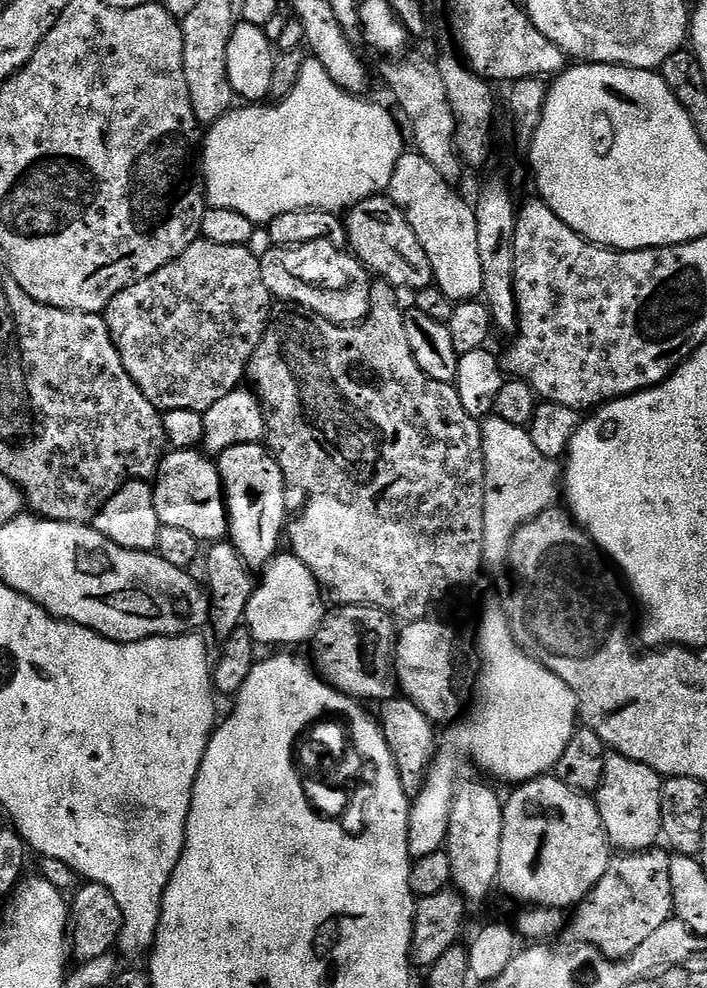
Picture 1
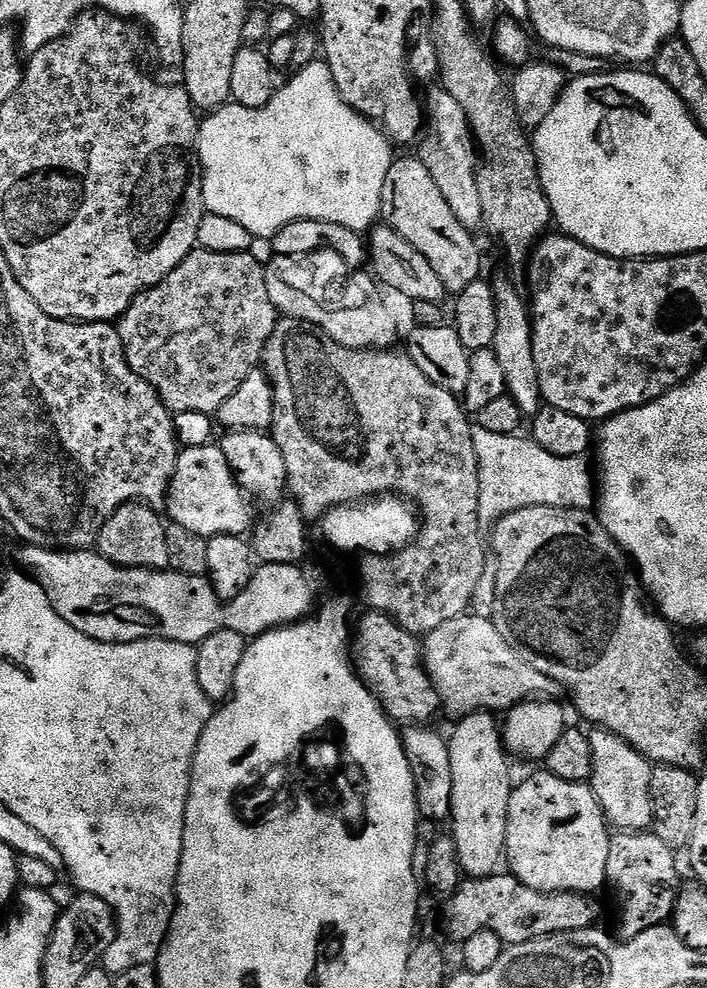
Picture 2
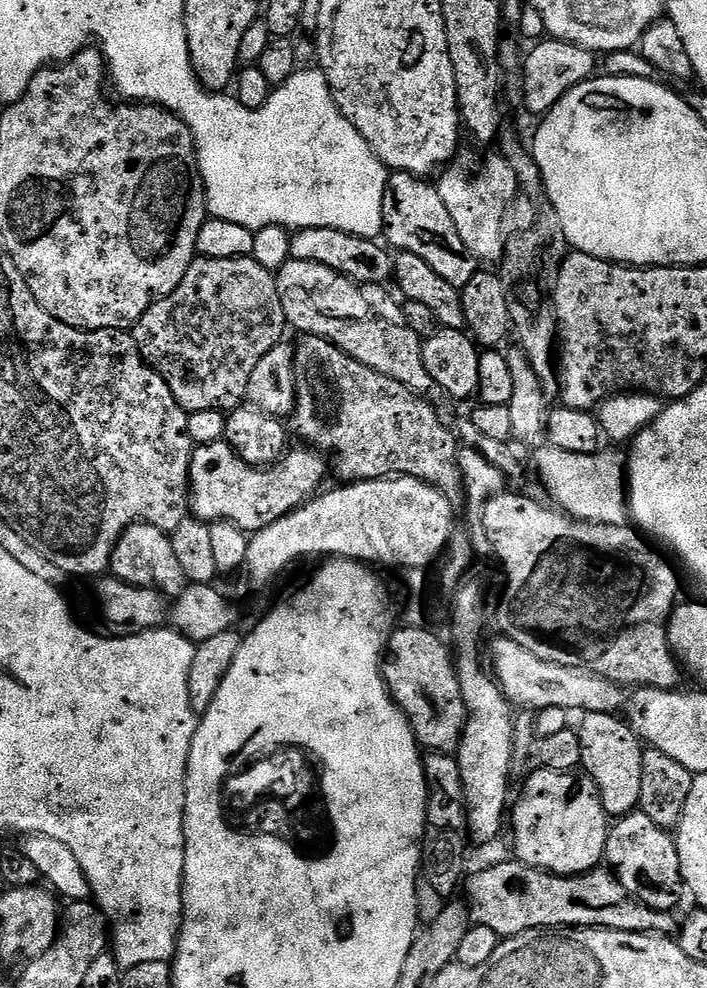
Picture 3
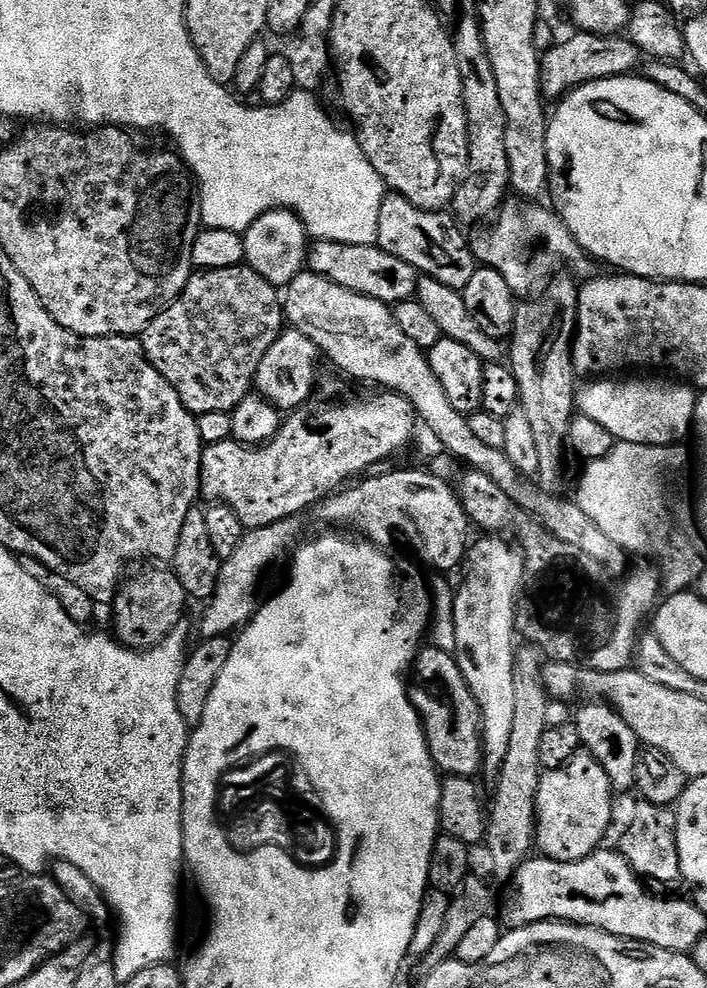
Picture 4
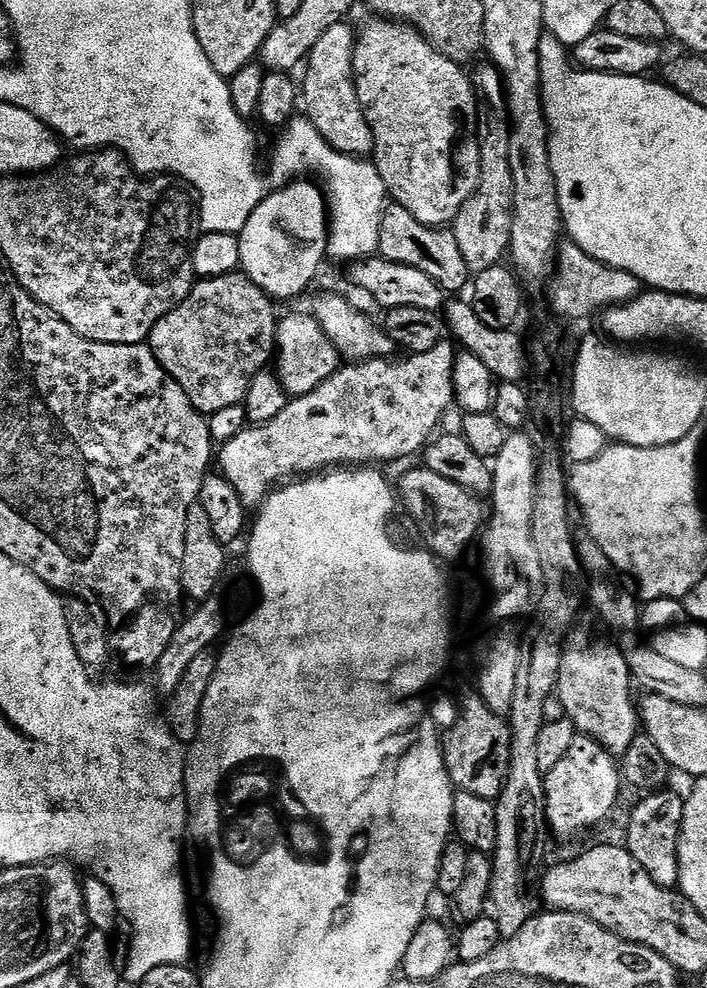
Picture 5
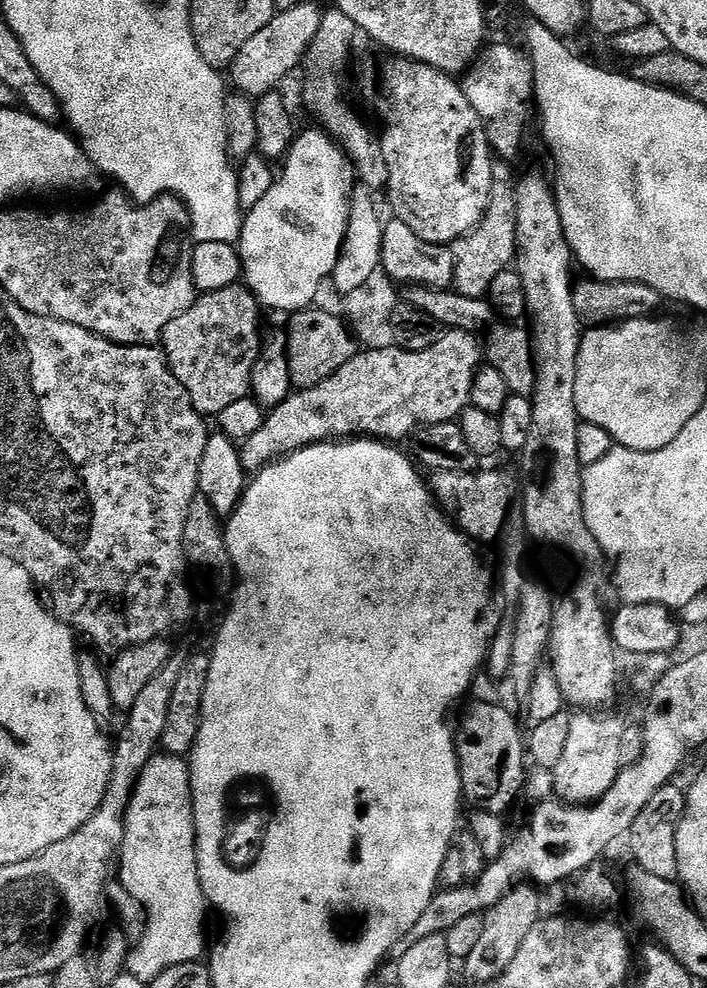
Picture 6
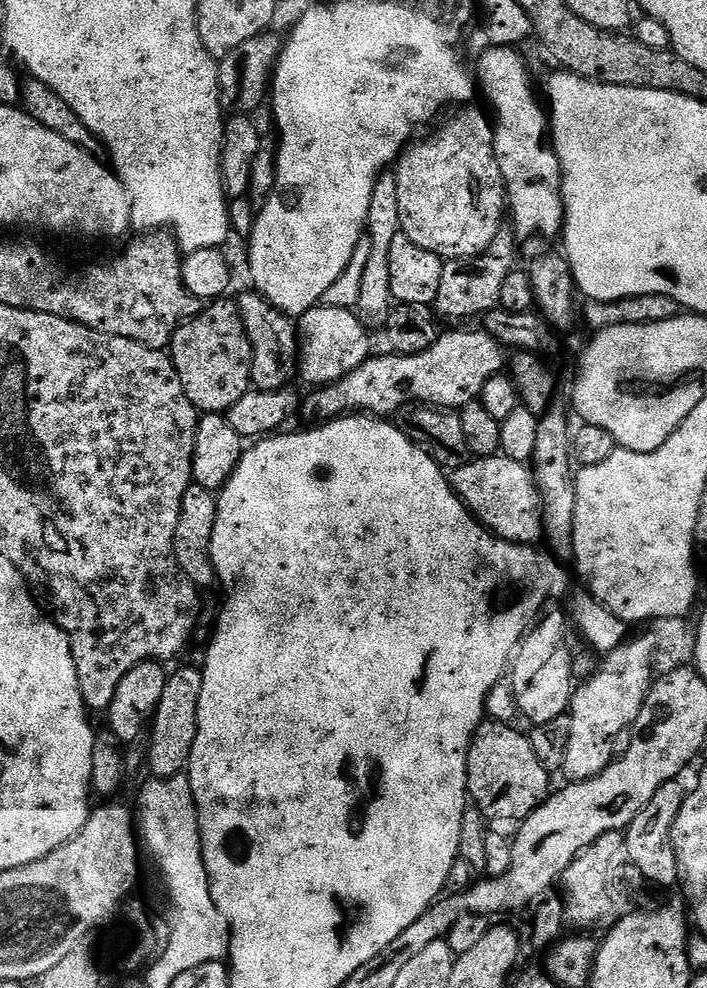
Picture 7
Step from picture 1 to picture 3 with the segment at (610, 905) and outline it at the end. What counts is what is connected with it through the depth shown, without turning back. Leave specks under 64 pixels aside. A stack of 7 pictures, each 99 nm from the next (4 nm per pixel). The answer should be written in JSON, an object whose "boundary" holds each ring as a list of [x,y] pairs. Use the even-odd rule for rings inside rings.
{"boundary":[[[639,810],[619,817],[609,827],[604,860],[612,863],[616,880],[632,897],[659,912],[672,912],[686,896],[682,870],[678,862],[676,837],[669,829],[658,826]]]}

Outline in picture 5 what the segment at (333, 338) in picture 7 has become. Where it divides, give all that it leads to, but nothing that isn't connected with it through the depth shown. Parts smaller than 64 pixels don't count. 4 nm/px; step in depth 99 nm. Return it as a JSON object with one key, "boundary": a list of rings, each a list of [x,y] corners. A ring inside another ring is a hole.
{"boundary":[[[292,312],[289,316],[279,317],[276,325],[274,371],[289,397],[310,394],[310,390],[314,390],[322,382],[326,382],[326,378],[333,376],[341,364],[340,353],[336,351],[326,330],[322,330],[322,326],[316,321],[315,315]]]}

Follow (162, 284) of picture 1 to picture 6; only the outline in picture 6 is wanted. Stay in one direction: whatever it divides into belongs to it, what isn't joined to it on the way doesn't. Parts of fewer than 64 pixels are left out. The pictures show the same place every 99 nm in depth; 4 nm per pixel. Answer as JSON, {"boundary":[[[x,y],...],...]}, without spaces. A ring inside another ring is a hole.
{"boundary":[[[237,282],[226,286],[226,290],[214,290],[197,295],[195,302],[186,310],[186,314],[178,314],[170,326],[166,326],[162,341],[162,351],[168,360],[168,369],[182,382],[190,402],[205,418],[216,418],[226,406],[238,402],[238,398],[249,395],[250,374],[254,374],[254,362],[258,362],[262,335],[260,336],[260,312],[262,305],[256,299],[251,288]]]}

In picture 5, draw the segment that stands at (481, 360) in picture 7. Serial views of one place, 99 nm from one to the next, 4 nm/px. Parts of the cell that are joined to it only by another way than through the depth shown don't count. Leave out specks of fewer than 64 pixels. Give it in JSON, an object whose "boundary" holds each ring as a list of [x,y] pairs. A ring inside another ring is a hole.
{"boundary":[[[441,342],[429,353],[408,354],[404,356],[405,360],[381,358],[345,363],[333,376],[326,378],[326,382],[310,390],[310,394],[291,397],[286,410],[270,418],[270,422],[246,427],[238,438],[230,438],[230,442],[219,445],[219,471],[234,490],[238,490],[244,507],[256,510],[285,482],[341,466],[380,466],[383,460],[404,460],[416,451],[417,455],[433,439],[435,428],[447,414],[448,407],[453,407],[457,355],[457,349],[451,343]]]}

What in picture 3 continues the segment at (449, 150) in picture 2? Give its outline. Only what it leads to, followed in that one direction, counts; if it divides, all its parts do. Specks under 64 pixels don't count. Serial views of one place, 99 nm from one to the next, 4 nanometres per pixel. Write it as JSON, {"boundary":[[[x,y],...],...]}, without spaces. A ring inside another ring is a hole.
{"boundary":[[[497,158],[489,166],[488,172],[475,176],[468,164],[452,162],[439,173],[440,180],[436,184],[438,194],[450,213],[454,226],[458,229],[458,238],[462,238],[462,246],[477,261],[493,260],[499,262],[504,259],[504,219],[508,216],[508,207],[515,202],[520,192],[520,183],[514,174],[508,160]]]}

